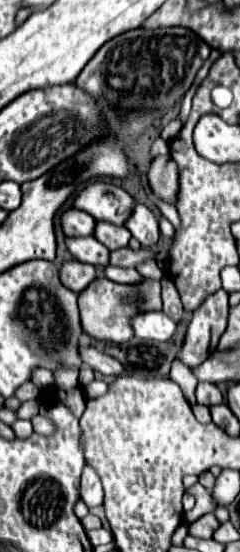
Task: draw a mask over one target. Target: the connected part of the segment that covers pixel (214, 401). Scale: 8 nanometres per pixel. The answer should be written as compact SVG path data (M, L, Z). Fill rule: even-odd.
M198 383L196 387L196 399L200 405L220 405L222 403L222 393L214 383Z

